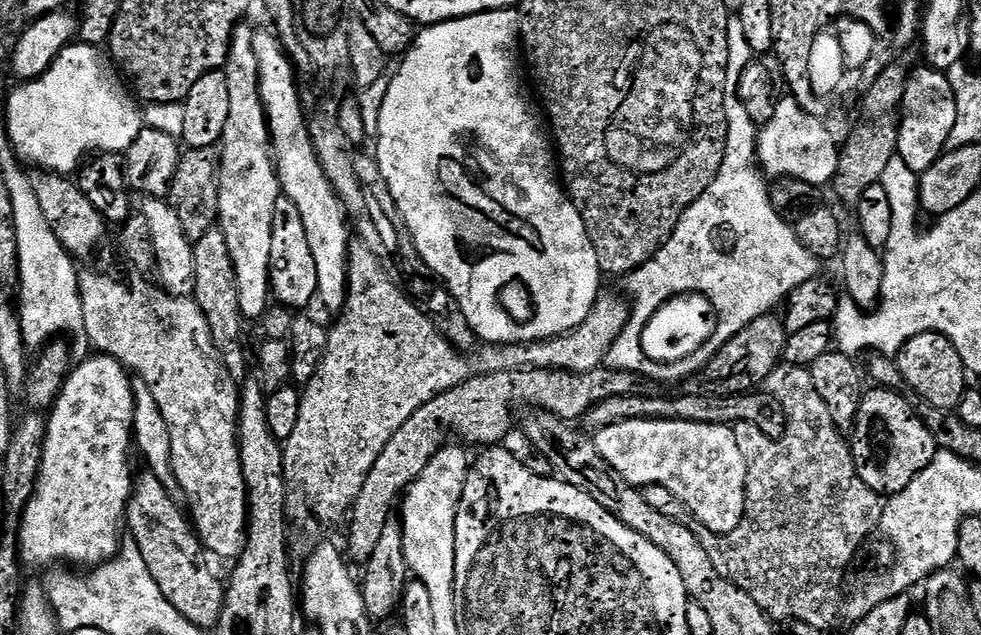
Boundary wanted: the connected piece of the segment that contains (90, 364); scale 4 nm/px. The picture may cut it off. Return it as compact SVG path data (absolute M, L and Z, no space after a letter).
M112 354L94 356L69 371L47 417L48 432L40 473L37 474L36 495L26 506L21 522L20 550L27 563L28 560L32 564L69 560L72 564L96 566L111 560L120 551L120 528L122 532L128 501L134 491L134 475L128 455L134 452L135 398L125 365Z

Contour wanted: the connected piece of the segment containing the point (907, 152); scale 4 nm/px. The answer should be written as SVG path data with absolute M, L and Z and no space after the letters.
M927 64L913 67L909 71L906 92L903 95L897 157L905 162L912 172L925 172L944 154L950 131L956 121L957 98L947 73Z

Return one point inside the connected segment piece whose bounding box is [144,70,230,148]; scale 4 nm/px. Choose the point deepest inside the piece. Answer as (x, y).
(202, 116)

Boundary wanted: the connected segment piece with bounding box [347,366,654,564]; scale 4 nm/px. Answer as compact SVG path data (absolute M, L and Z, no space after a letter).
M601 366L589 372L517 368L514 372L485 372L469 376L458 386L438 394L414 410L383 448L352 505L347 555L359 564L365 564L371 558L386 521L440 448L449 443L451 432L461 436L465 441L460 440L468 446L496 446L504 442L512 428L512 404L532 404L528 406L552 412L569 422L580 422L589 410L602 402L623 396L651 396L653 392L654 384L648 377L638 372L627 372L622 366Z

